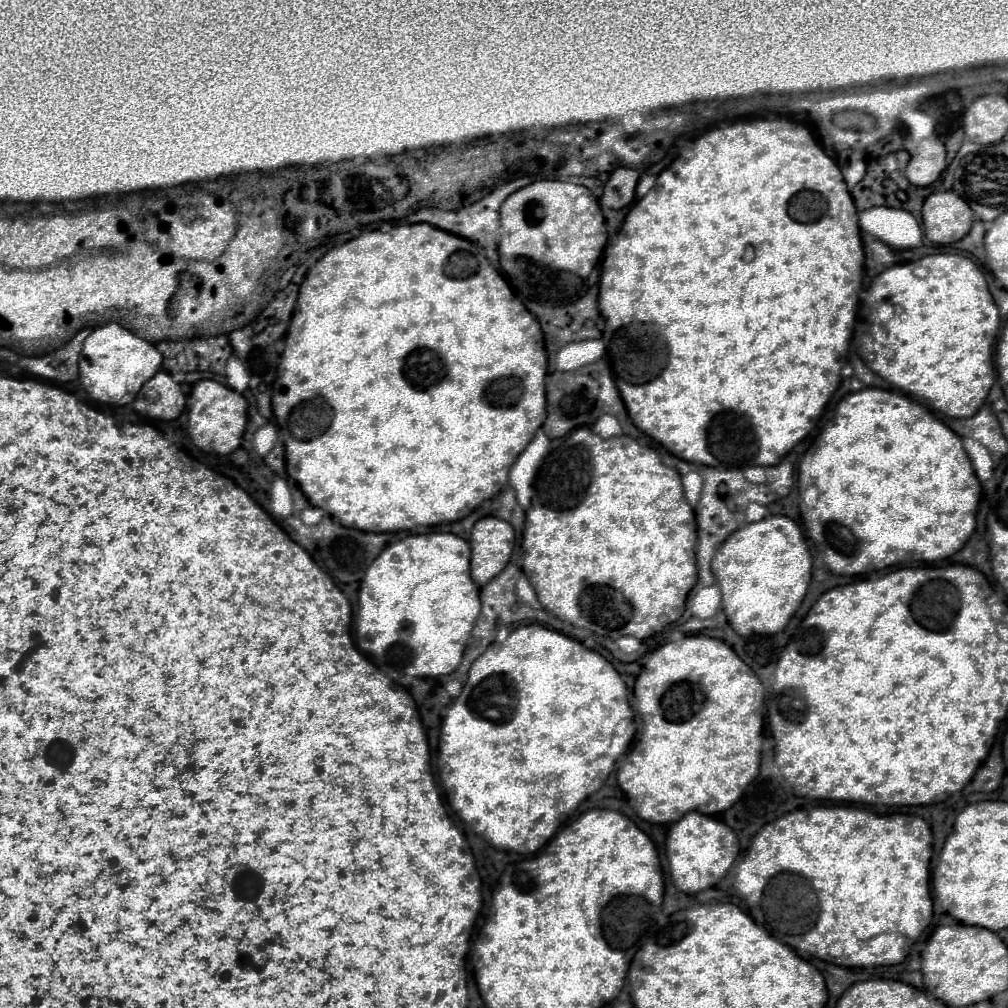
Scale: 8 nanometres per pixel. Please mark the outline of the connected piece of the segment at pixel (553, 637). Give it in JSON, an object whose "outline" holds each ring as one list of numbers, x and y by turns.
{"outline":[[525,625,511,631,505,643,493,643,473,663,463,693,453,701,453,705,447,709,447,715,443,718,438,745,439,781,451,809,464,822,469,823,475,833,479,833,485,841,495,845,496,849,519,854,536,854,556,835,555,829,559,828,563,820,560,817,573,814,583,800,596,792,613,771,617,757,631,747,636,736,637,723,633,719,627,695,627,686,623,683,621,675,615,671,615,667,599,653,585,649,581,643,569,639,567,635,539,625]]}

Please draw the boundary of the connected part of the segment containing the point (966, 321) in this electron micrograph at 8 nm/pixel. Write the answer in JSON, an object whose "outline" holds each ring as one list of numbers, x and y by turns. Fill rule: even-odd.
{"outline":[[939,253,915,263,897,263,874,278,860,301,869,303,869,331,857,339,855,353,871,371,903,393,937,405,947,417,969,417,977,411,993,383,991,343,999,329,999,309,973,261,953,253],[917,267,923,267,927,277,917,277,913,273]]}

